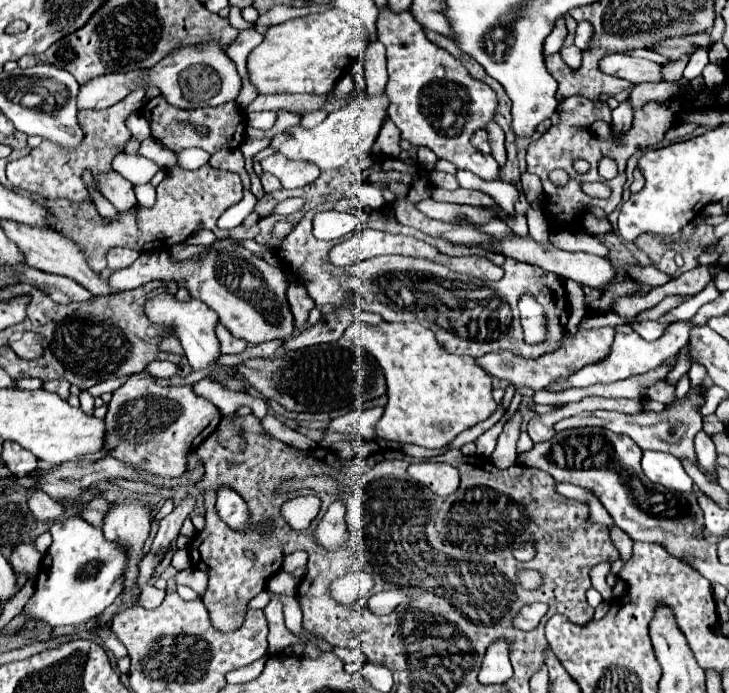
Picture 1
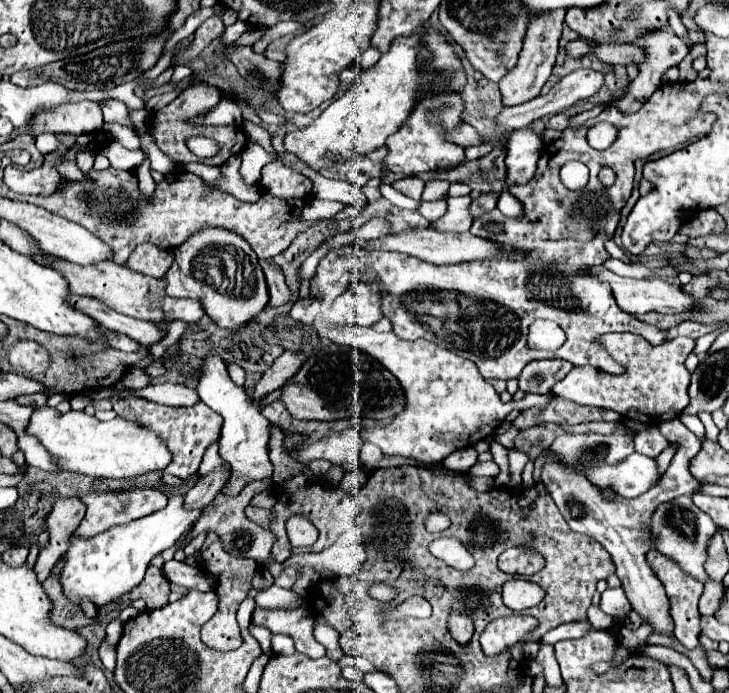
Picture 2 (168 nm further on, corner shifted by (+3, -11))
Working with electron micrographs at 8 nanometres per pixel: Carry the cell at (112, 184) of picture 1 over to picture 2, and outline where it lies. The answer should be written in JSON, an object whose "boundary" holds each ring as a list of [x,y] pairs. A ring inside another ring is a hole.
{"boundary":[[[61,161],[61,165],[59,165],[59,173],[61,173],[65,179],[69,179],[69,181],[79,181],[79,183],[89,181],[87,175],[85,175],[73,161]]]}

